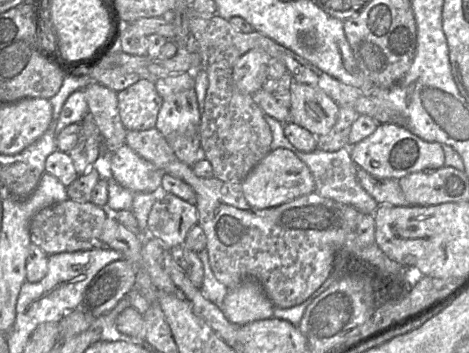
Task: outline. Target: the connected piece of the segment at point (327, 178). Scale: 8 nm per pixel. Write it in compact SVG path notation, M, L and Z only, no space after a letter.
M265 115L265 120L272 132L273 140L270 146L271 150L285 148L295 153L295 155L308 166L313 175L315 181L314 192L324 198L329 198L336 202L351 205L364 214L374 213L379 204L360 185L357 179L358 166L350 156L349 146L343 147L335 152L326 152L316 149L313 152L305 153L296 149L285 137L283 130L283 125L285 123L282 123L267 115Z

